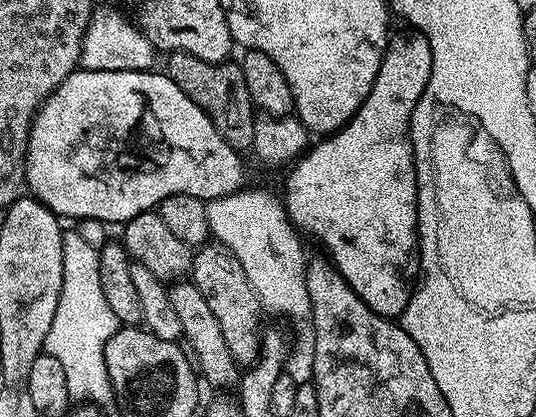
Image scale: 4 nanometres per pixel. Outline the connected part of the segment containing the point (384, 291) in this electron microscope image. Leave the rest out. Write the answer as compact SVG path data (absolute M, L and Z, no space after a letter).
M413 27L403 30L387 40L372 91L368 91L356 115L349 118L337 133L323 136L319 145L311 144L297 158L298 166L286 177L284 196L284 208L291 225L303 234L311 233L327 249L323 250L340 275L344 275L352 291L356 291L372 311L391 319L401 318L408 307L420 273L418 180L414 148L410 142L410 120L432 75L432 47L428 39Z

